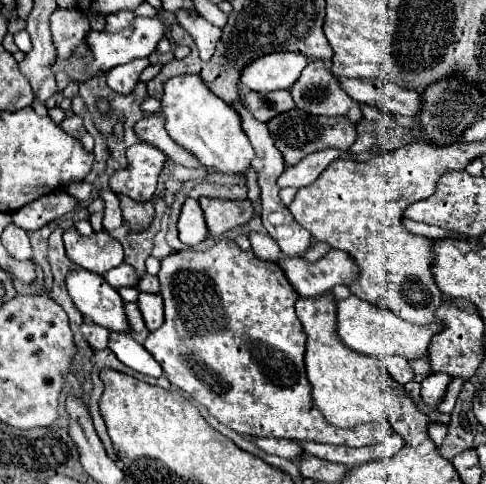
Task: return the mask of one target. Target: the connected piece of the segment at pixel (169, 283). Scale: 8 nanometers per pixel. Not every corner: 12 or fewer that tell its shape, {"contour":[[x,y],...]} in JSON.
{"contour":[[222,239],[162,259],[144,347],[244,437],[348,447],[314,407],[298,293]]}

